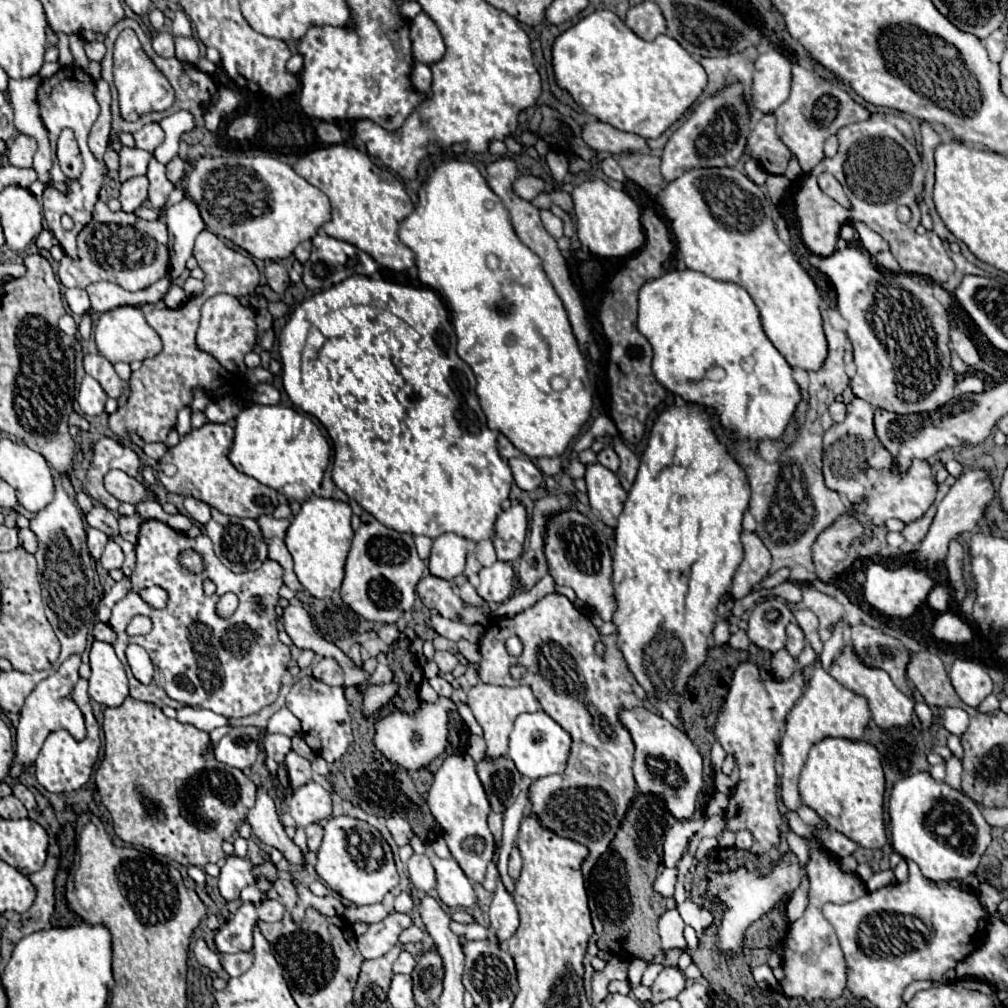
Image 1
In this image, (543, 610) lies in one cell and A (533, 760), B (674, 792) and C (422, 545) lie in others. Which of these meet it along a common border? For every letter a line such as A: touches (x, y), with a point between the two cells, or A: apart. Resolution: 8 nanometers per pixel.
A: touches (563, 730)
B: touches (633, 744)
C: apart

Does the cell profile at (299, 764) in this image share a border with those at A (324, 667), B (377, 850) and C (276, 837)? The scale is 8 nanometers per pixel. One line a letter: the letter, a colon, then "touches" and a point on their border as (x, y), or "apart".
A: apart
B: apart
C: apart

